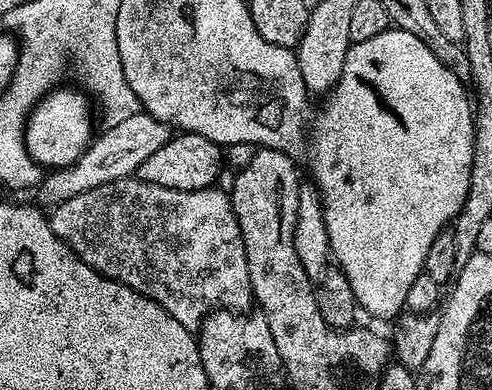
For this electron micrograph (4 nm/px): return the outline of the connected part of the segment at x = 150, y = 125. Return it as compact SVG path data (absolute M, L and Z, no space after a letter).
M146 112L131 116L129 120L124 120L116 126L108 126L103 132L104 134L100 138L98 135L70 166L52 169L40 177L33 190L34 205L40 208L54 208L89 188L117 182L121 178L130 178L145 160L149 160L153 152L173 137L166 122L157 120Z

